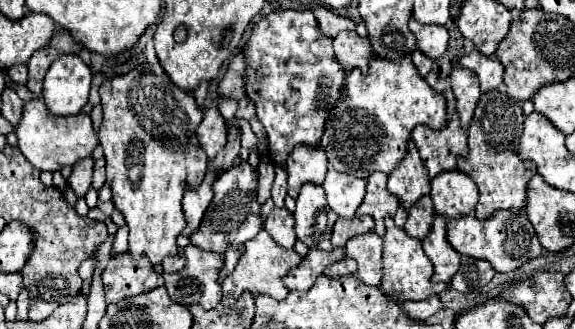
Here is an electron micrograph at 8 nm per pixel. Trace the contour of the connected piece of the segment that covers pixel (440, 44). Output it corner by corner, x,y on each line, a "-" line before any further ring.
411,18
409,30
417,38
417,48
431,60
437,60
447,50
449,36
447,36
445,26
419,26
419,22
415,18

